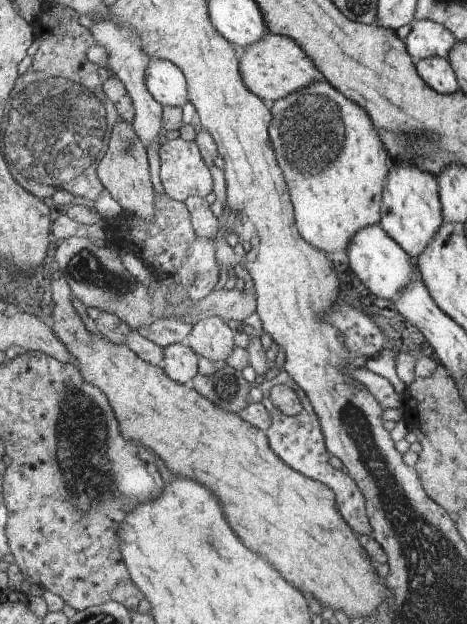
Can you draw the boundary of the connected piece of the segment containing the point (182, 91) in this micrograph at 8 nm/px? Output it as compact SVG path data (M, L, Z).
M152 58L146 68L145 83L162 106L178 108L189 100L184 73L170 60Z

